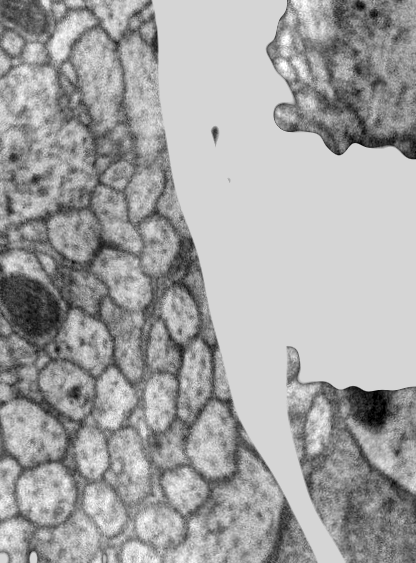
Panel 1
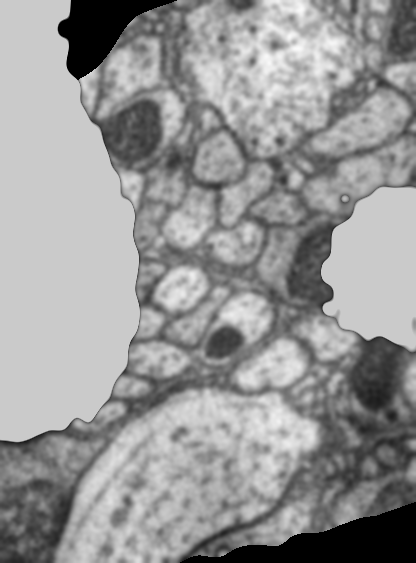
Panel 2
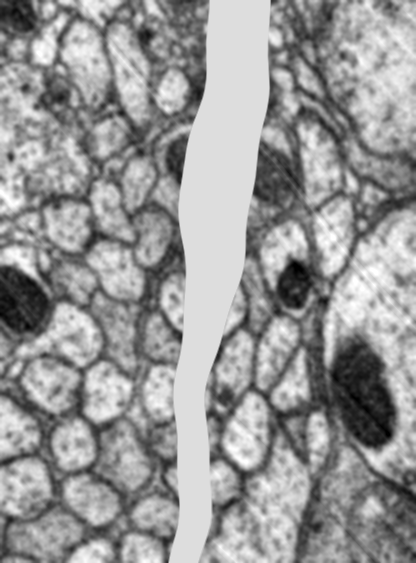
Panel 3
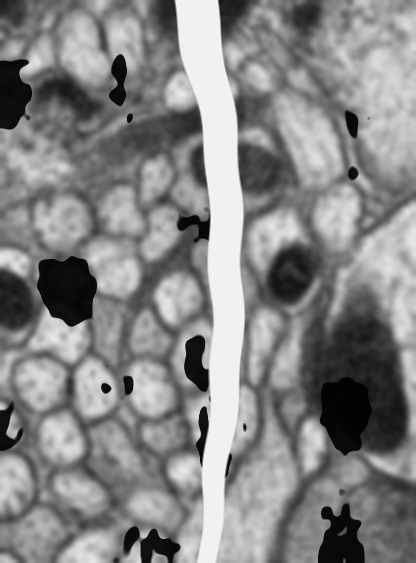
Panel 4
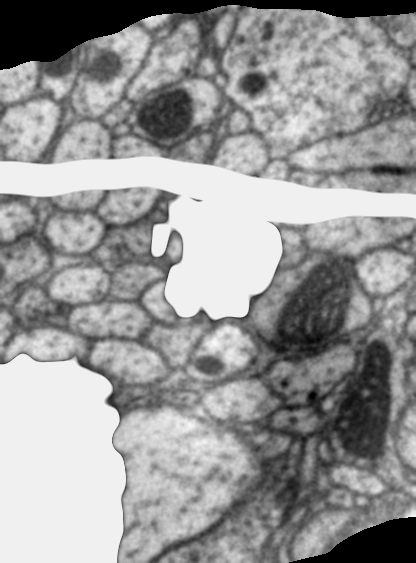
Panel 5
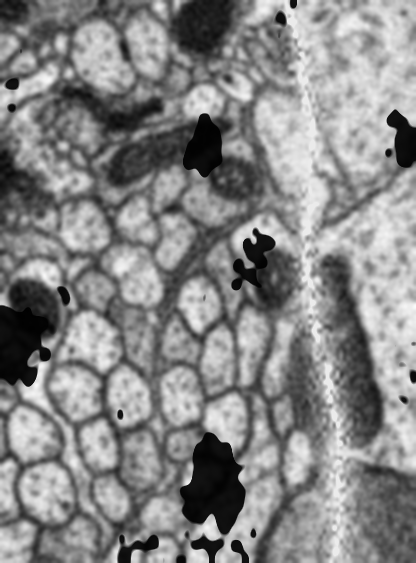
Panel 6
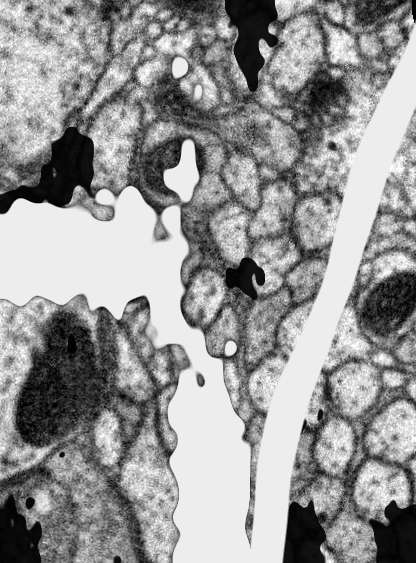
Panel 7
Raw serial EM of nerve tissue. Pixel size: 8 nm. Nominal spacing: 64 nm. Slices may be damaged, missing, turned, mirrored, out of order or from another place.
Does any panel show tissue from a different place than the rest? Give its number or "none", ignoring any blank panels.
none

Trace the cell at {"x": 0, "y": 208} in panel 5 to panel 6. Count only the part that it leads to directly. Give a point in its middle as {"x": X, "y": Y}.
{"x": 99, "y": 443}

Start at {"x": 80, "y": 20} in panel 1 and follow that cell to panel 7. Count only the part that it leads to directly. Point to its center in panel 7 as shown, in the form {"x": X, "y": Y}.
{"x": 340, "y": 49}

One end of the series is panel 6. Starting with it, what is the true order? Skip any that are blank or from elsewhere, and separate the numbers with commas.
6, 4, 7, 3, 1, 2, 5

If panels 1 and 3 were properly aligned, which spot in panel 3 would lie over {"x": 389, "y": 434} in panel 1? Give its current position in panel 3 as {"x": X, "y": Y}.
{"x": 389, "y": 442}

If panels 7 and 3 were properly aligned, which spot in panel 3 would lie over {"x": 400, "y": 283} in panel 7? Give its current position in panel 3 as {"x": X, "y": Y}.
{"x": 9, "y": 277}

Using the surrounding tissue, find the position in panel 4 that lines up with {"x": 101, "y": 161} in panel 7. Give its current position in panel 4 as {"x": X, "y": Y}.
{"x": 323, "y": 165}

